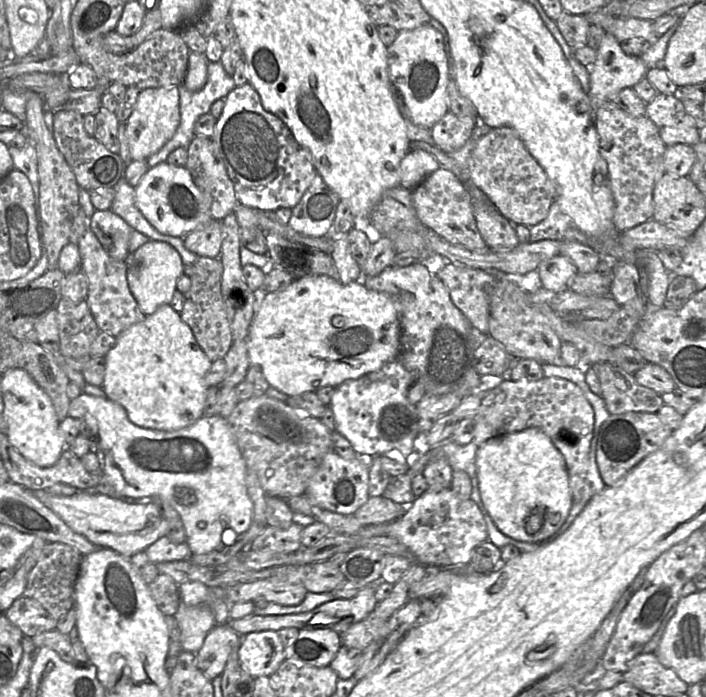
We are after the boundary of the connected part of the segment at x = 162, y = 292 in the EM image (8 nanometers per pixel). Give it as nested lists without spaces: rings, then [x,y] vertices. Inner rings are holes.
[[[149,240],[140,246],[134,253],[130,253],[124,261],[127,265],[128,286],[140,310],[146,315],[153,314],[161,305],[169,304],[176,289],[176,283],[184,274],[184,263],[179,253],[168,243]]]

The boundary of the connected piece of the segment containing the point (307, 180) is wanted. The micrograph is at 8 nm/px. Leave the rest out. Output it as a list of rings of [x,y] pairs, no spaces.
[[[250,83],[236,86],[225,97],[222,114],[217,118],[211,138],[233,182],[238,204],[257,210],[275,211],[282,207],[291,209],[318,174],[311,153],[295,140],[280,118],[263,108],[259,94]]]

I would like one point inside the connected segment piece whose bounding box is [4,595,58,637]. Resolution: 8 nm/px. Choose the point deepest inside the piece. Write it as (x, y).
(27, 614)

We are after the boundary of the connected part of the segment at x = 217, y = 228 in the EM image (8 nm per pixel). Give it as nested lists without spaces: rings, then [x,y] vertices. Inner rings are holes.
[[[212,219],[207,225],[189,232],[183,239],[186,249],[197,256],[220,259],[222,222]]]

